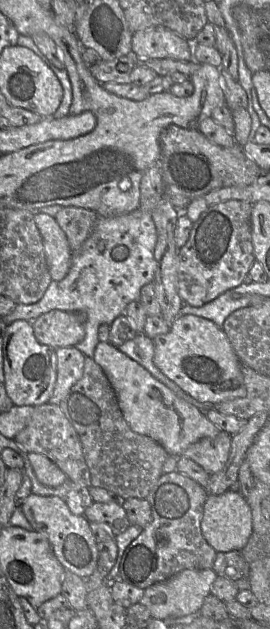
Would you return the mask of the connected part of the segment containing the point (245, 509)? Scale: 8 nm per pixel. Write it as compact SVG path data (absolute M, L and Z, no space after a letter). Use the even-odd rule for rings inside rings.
M235 488L220 495L209 495L204 505L201 531L217 552L241 551L253 533L252 512L245 497Z

